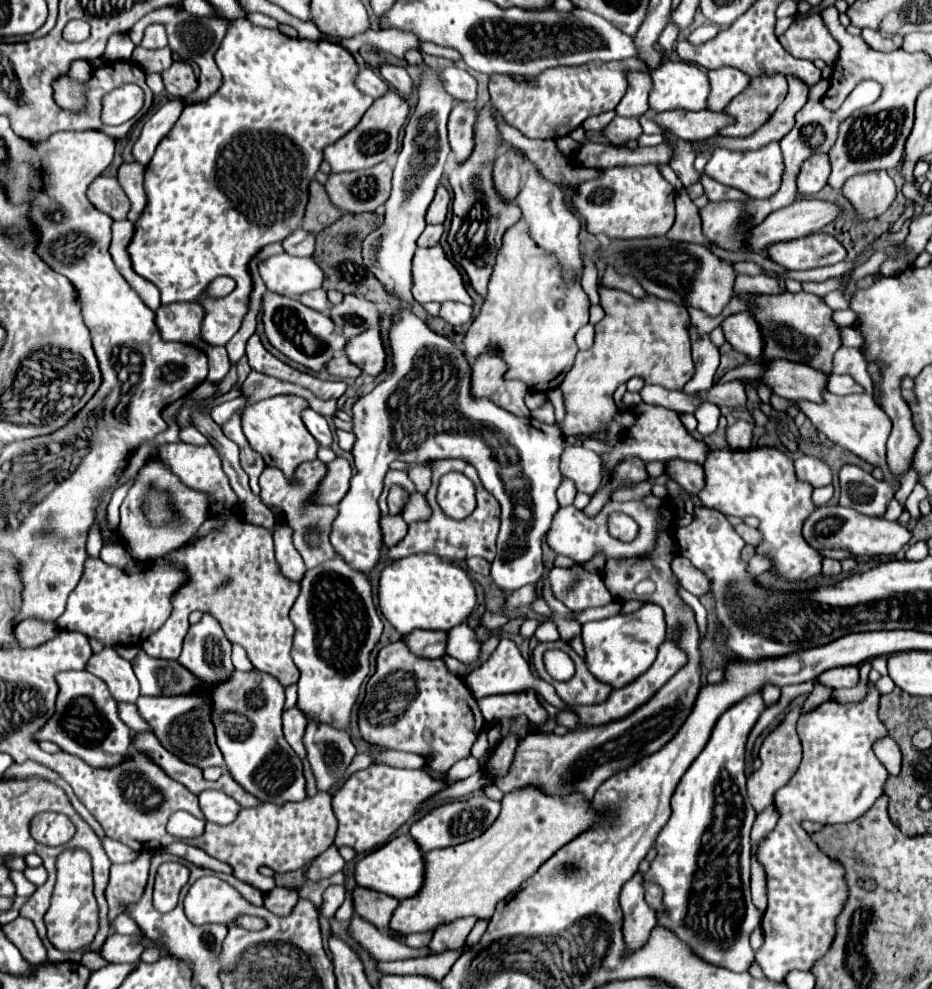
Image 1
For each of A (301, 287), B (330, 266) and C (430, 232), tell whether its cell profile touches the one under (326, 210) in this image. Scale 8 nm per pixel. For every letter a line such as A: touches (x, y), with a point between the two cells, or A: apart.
A: apart
B: touches (331, 224)
C: apart

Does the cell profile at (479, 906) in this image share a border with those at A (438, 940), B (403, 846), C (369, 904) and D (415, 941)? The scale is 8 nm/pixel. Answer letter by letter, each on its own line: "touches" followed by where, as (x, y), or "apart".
A: touches (455, 920)
B: touches (423, 880)
C: touches (392, 915)
D: touches (417, 932)

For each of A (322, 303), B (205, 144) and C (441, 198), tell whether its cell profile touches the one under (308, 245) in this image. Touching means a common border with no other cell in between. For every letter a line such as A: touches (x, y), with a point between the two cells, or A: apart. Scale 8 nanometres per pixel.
A: apart
B: touches (290, 233)
C: apart

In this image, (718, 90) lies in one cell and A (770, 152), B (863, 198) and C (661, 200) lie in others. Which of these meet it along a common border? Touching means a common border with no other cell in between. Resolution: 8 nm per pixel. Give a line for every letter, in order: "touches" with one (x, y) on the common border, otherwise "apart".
A: apart
B: apart
C: apart

